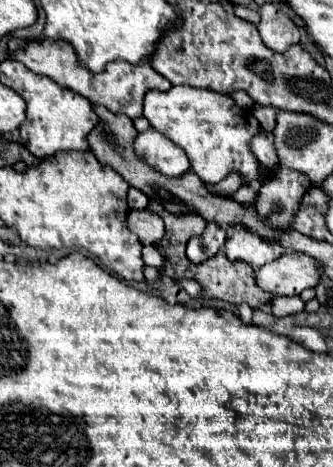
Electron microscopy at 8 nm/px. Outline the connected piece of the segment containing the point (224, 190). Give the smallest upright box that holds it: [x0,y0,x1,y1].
[214,176,242,196]

